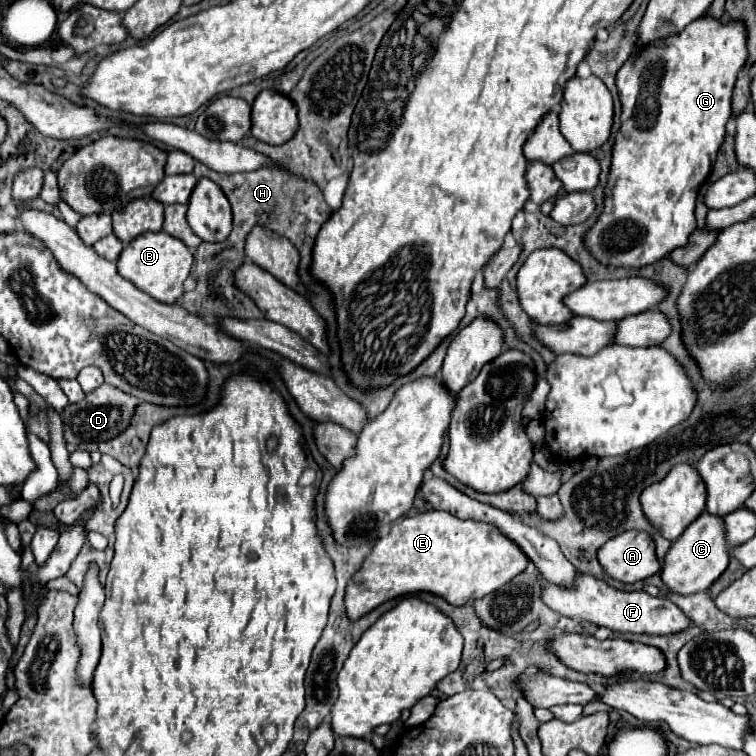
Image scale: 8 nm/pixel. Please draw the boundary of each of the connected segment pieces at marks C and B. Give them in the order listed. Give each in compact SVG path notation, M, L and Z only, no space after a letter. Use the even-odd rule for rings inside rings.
M708 511L700 513L696 523L672 543L670 551L664 557L664 569L660 571L662 581L670 587L672 593L692 595L698 591L708 591L710 585L724 573L728 567L728 543L726 543L726 525L724 517L712 515Z
M164 231L138 235L122 249L118 257L120 275L132 281L138 289L152 295L160 303L176 303L176 299L184 293L182 283L186 281L190 267L192 267L192 253L188 251L188 247L180 239Z

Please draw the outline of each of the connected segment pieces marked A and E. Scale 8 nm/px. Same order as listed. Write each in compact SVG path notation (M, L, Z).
M624 531L598 551L604 571L622 583L636 583L660 571L654 541L644 531Z
M446 511L400 517L390 525L390 533L376 541L370 555L348 581L346 615L348 619L360 619L390 599L418 591L440 595L450 605L460 607L500 589L526 567L528 557L490 523L462 521Z

